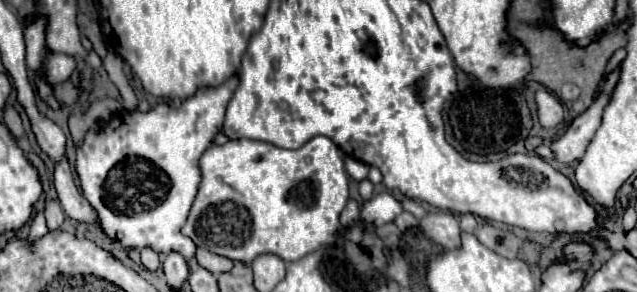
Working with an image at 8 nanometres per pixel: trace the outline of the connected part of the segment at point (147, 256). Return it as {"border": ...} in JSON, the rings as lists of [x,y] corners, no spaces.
{"border":[[[143,247],[141,249],[141,263],[149,269],[149,271],[157,271],[159,263],[161,263],[161,257],[159,253],[155,253],[151,247]]]}

